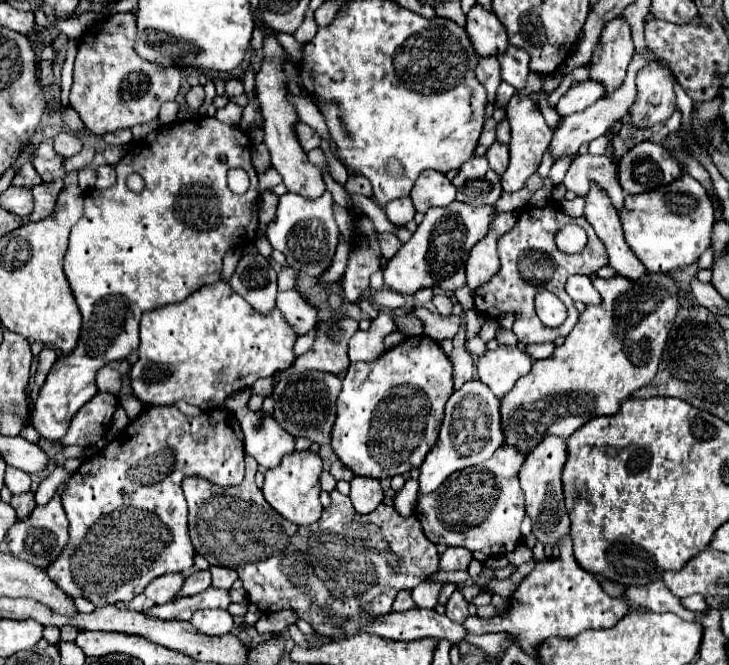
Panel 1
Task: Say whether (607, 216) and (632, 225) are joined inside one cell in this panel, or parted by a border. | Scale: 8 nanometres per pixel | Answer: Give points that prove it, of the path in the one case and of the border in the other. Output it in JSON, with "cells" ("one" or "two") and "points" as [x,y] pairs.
{"cells":"two","points":[[620,214],[625,241],[627,241],[632,252],[638,257],[638,260],[643,262],[648,272]]}

